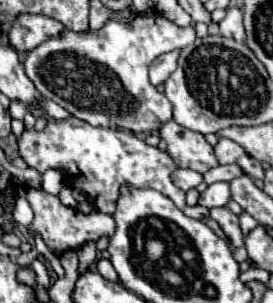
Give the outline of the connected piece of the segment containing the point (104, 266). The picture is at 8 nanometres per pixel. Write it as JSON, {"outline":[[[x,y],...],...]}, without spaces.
{"outline":[[[101,258],[96,262],[96,267],[98,272],[107,280],[112,282],[117,282],[118,274],[116,270],[113,268],[111,261],[106,258]]]}

